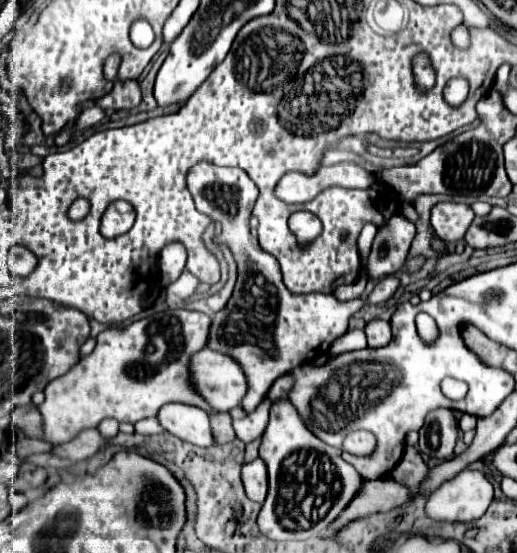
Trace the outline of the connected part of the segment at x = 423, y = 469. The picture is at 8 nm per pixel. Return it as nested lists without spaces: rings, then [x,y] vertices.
[[[406,446],[402,460],[396,464],[390,476],[406,488],[418,488],[428,478],[428,464],[422,460],[416,448]]]

